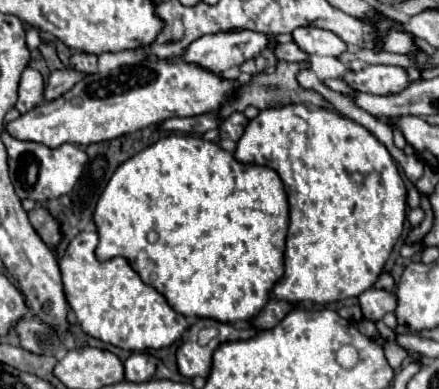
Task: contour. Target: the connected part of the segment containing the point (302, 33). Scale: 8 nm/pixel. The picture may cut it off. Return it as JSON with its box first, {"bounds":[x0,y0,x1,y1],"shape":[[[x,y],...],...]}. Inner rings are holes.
{"bounds":[293,27,347,55],"shape":[[[299,27],[293,31],[293,41],[309,55],[333,55],[347,51],[347,43],[333,31],[321,27]]]}

